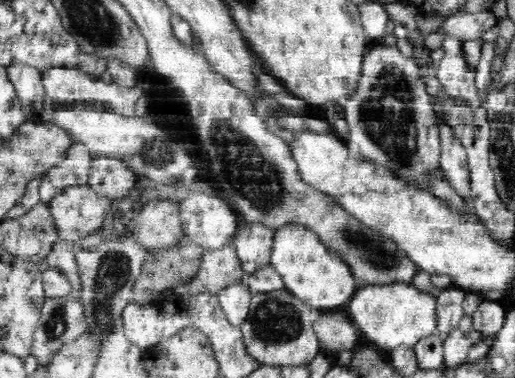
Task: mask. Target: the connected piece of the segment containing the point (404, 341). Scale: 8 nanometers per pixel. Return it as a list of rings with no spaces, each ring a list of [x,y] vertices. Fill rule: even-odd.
[[[387,284],[358,287],[342,312],[356,331],[363,333],[373,343],[374,349],[379,348],[391,353],[399,347],[414,348],[421,339],[435,332],[435,307],[433,294],[421,292],[413,286]]]

